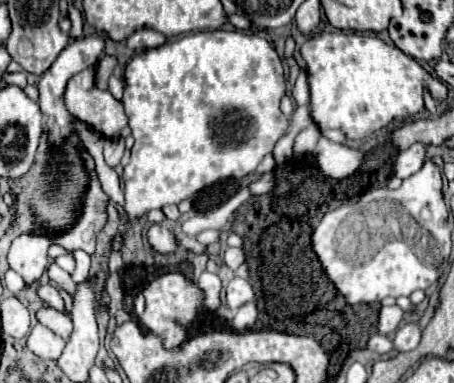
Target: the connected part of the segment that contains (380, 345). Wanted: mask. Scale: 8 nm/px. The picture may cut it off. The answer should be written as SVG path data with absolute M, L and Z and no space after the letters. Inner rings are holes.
M374 333L374 335L368 339L366 345L368 345L372 351L376 351L376 353L388 353L388 351L392 349L392 339L386 337L386 335L382 335L382 333Z

